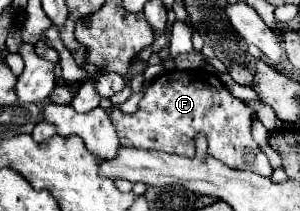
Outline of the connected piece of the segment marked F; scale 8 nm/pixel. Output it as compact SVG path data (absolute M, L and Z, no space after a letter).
M163 71L153 81L145 85L145 93L137 105L135 113L123 113L119 109L111 111L111 121L117 129L123 147L155 149L175 155L195 155L195 135L207 137L207 153L231 169L249 170L270 178L273 168L267 155L255 143L251 135L253 107L241 99L235 99L217 75L207 71Z

